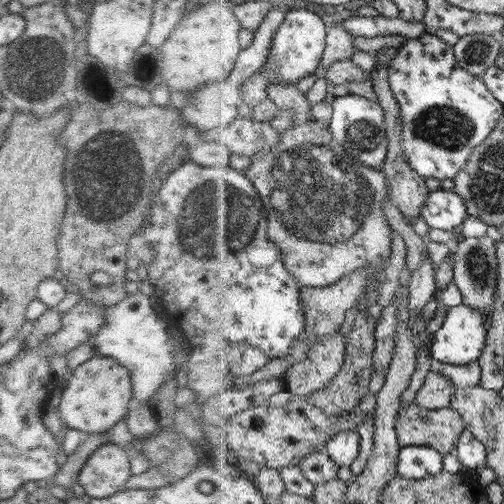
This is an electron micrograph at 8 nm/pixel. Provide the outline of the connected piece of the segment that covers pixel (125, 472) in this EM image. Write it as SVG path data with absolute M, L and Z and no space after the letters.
M105 443L96 448L96 451L88 456L79 474L79 484L86 491L85 494L101 499L122 490L131 476L130 458L132 455L133 450L124 449L112 443Z

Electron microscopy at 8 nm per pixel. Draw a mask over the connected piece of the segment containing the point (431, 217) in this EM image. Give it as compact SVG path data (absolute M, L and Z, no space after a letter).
M455 190L432 191L423 208L423 218L431 228L454 231L467 218L467 203Z

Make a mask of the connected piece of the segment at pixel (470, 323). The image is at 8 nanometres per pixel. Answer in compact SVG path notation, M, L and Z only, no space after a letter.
M458 305L449 309L445 323L437 327L435 335L431 338L430 356L437 362L453 365L468 365L479 360L487 347L489 328L487 317L478 309L470 305Z

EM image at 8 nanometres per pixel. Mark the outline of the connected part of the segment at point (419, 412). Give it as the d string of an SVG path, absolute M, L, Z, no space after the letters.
M417 403L401 410L397 425L400 444L425 444L445 455L456 451L463 432L469 431L462 414L451 407L426 409Z

